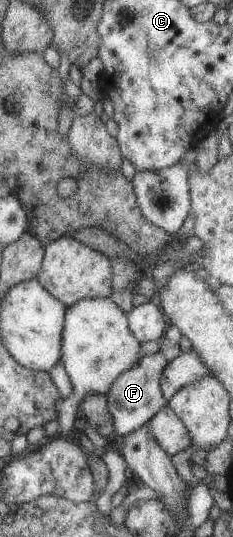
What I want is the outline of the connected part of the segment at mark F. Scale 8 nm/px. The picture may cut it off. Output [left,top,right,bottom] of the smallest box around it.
[105,351,167,439]

